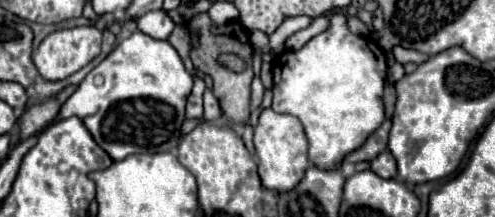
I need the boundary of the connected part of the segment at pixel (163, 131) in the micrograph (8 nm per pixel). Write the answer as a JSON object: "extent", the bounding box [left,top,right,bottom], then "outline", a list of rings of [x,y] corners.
{"extent":[59,32,193,160],"outline":[[[133,32],[115,50],[95,66],[73,96],[61,106],[59,118],[79,116],[95,142],[113,158],[123,160],[131,154],[155,154],[155,152],[173,152],[179,146],[179,132],[185,120],[185,102],[193,88],[193,76],[187,72],[181,56],[167,40],[153,40],[143,32]]]}

